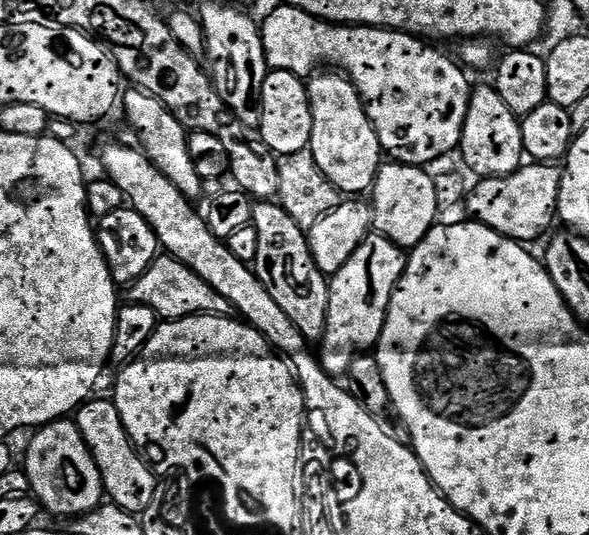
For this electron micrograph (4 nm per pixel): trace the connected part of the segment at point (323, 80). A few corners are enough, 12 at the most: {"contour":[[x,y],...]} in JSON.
{"contour":[[341,72],[309,79],[309,150],[346,196],[373,187],[384,151]]}

